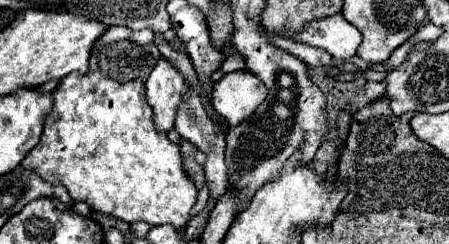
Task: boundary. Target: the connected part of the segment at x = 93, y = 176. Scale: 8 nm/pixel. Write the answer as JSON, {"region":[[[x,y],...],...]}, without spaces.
{"region":[[[125,26],[105,30],[91,48],[89,72],[68,74],[53,90],[53,108],[45,118],[41,142],[21,166],[35,170],[53,186],[63,184],[73,202],[85,202],[129,224],[145,220],[151,226],[185,226],[197,202],[197,188],[183,172],[179,146],[155,130],[145,100],[147,74],[159,58],[151,30],[135,32]]]}

